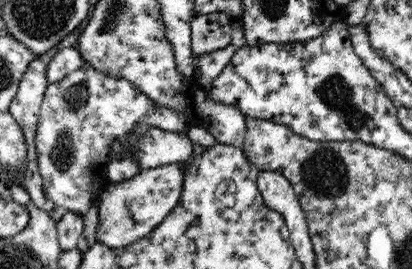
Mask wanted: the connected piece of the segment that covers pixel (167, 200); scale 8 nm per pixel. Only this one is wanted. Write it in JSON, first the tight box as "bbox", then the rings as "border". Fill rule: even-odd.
{"bbox":[96,164,184,250],"border":[[[171,164],[142,169],[127,181],[111,182],[100,195],[96,242],[117,250],[149,236],[180,201],[183,180],[184,171]]]}

